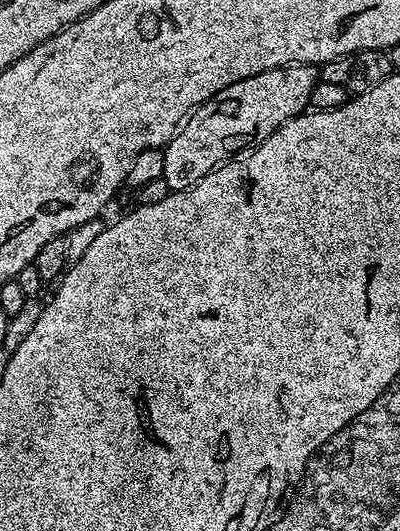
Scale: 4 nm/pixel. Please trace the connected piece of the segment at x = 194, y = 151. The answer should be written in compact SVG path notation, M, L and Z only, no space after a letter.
M295 64L236 80L236 84L228 84L228 88L216 92L216 96L192 111L178 135L162 150L162 178L170 191L195 186L208 172L249 151L272 136L276 128L303 113L310 106L312 88L319 80L319 71L313 65Z

